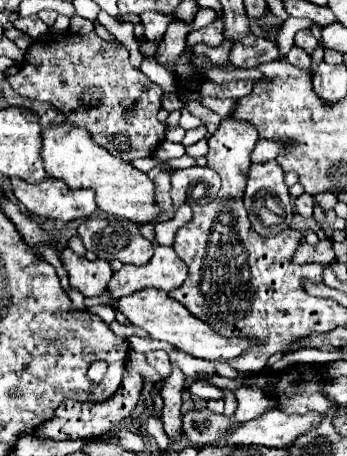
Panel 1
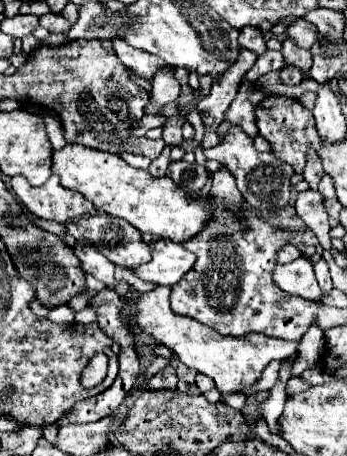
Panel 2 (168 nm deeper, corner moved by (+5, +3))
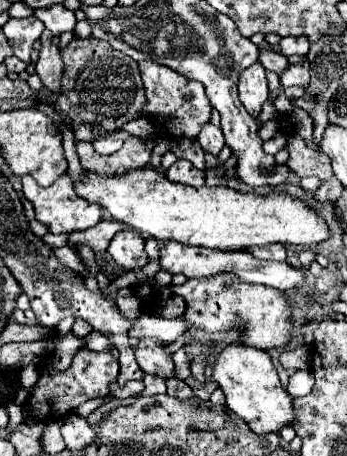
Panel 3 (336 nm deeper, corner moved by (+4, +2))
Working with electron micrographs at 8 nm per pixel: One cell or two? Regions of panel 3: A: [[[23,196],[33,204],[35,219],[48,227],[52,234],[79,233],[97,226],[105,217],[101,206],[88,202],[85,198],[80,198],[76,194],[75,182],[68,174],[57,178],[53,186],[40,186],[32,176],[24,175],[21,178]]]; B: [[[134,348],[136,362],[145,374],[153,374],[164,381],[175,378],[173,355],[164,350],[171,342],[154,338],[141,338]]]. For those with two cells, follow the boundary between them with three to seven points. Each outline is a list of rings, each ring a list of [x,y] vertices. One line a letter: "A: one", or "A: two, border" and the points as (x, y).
A: one
B: one

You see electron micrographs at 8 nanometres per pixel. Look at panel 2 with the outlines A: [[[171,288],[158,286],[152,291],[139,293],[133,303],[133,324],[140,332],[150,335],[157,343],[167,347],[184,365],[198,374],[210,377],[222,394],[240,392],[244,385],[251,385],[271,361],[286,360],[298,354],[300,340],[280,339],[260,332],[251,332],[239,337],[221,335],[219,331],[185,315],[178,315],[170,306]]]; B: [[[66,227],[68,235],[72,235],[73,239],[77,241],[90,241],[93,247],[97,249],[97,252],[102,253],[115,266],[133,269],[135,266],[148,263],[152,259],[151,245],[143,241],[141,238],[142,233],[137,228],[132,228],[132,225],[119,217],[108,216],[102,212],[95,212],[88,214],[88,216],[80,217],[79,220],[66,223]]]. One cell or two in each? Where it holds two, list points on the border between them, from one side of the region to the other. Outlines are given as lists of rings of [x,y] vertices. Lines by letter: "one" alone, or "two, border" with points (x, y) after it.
A: one
B: one

